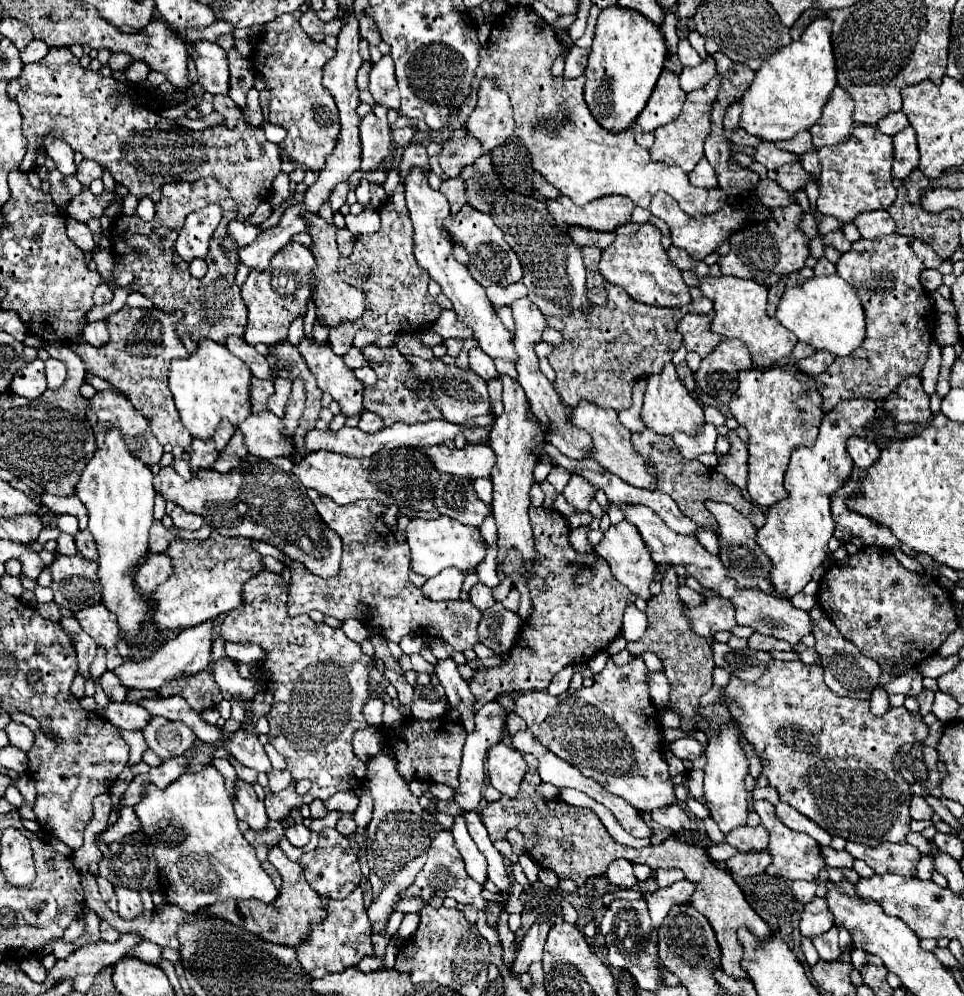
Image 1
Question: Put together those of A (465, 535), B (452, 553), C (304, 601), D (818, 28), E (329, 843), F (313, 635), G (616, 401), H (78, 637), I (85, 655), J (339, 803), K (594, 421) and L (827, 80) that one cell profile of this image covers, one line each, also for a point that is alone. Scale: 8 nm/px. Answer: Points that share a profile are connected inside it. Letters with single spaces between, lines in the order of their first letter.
A B
C
D L
E
F
G
H I
J
K

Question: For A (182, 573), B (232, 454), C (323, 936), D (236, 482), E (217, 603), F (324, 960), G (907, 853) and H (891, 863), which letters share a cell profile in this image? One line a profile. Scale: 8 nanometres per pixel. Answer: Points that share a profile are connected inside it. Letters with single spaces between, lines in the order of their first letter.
A E
B
C F
D
G H

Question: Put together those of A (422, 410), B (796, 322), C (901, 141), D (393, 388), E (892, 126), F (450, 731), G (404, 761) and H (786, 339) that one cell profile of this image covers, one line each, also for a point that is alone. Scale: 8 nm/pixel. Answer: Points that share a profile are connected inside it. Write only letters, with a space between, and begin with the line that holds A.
A D
B
C
E
F G
H

